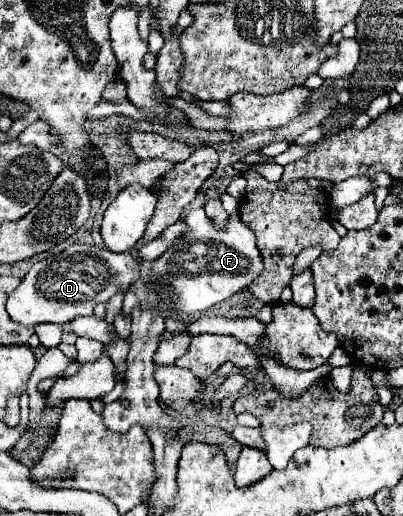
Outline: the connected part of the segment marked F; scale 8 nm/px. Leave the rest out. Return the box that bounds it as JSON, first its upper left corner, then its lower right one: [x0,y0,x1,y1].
[151,208,263,314]

